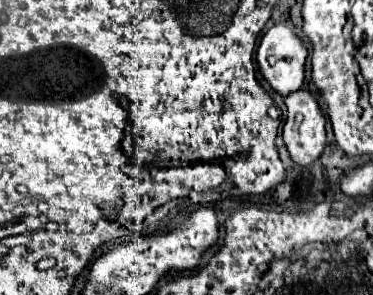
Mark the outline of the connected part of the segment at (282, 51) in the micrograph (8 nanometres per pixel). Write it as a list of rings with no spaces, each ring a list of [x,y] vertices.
[[[276,23],[274,27],[270,27],[262,41],[260,41],[260,47],[258,47],[258,67],[264,75],[264,79],[270,83],[270,87],[274,91],[278,91],[280,95],[288,95],[290,91],[296,91],[302,87],[304,83],[304,63],[306,63],[306,57],[308,57],[308,51],[302,43],[302,39],[294,33],[292,27],[288,27],[286,23]]]

